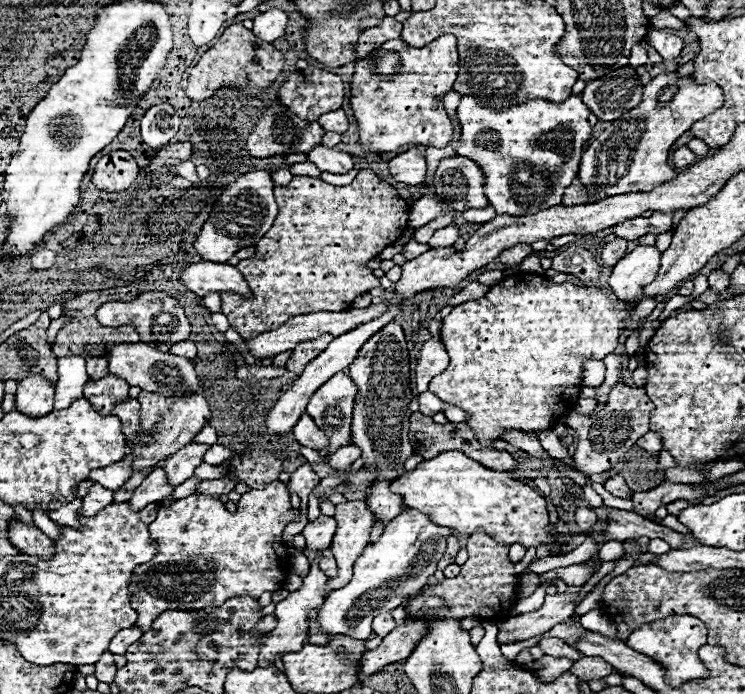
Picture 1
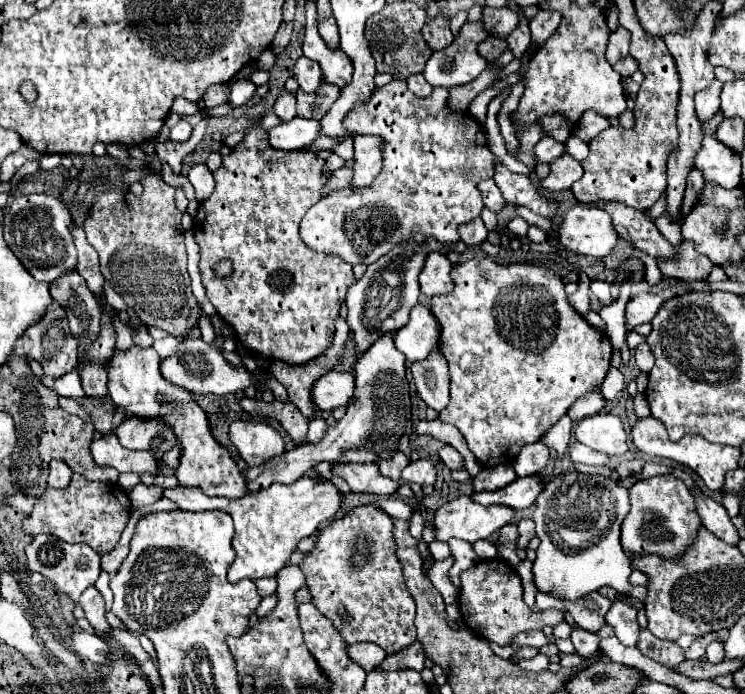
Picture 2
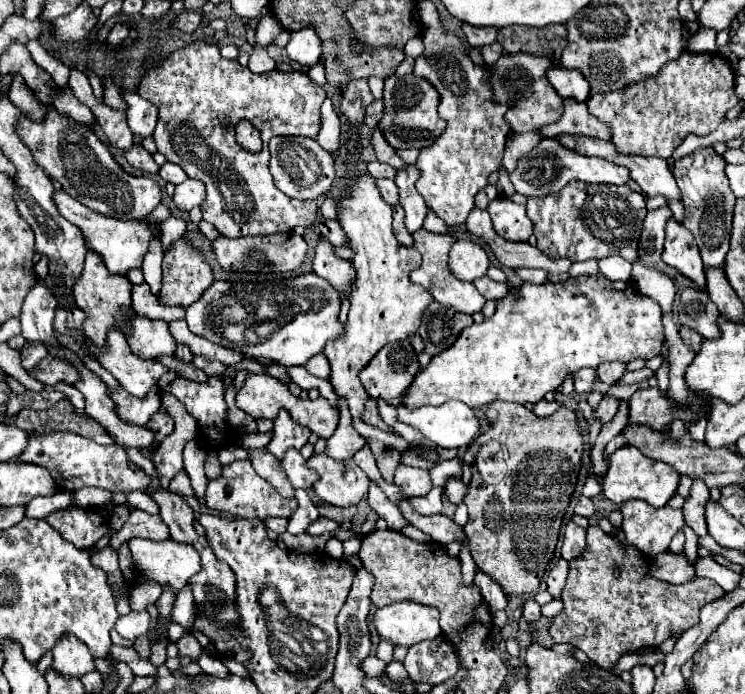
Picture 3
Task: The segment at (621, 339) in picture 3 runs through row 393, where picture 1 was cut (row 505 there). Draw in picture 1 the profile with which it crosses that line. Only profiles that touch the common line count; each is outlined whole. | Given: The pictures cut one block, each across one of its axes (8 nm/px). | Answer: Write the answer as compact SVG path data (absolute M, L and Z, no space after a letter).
M442 452L432 460L420 462L416 470L404 472L404 476L396 478L392 482L392 490L404 496L406 506L428 514L434 522L466 536L482 530L502 546L512 546L516 542L524 548L550 544L552 556L560 556L560 546L572 536L568 522L562 518L556 520L556 528L546 530L550 514L544 496L528 484L512 478L510 472L488 470L466 458L462 452Z

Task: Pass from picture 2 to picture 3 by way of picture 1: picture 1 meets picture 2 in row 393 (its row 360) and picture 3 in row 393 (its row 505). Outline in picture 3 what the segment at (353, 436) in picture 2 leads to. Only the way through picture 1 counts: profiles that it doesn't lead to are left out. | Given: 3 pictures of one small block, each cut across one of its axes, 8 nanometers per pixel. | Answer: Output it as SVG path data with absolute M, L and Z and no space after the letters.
M396 342L384 346L370 364L366 364L360 372L360 380L370 398L392 402L406 392L418 368L420 364L412 344Z

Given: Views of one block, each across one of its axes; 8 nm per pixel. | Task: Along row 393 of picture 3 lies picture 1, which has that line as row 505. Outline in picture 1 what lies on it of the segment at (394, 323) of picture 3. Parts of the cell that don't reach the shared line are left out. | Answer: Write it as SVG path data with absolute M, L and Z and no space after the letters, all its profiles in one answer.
M362 500L338 504L334 520L336 520L336 532L330 548L338 560L338 576L328 580L326 592L342 588L350 580L354 562L370 544L370 532L374 524L372 514Z

